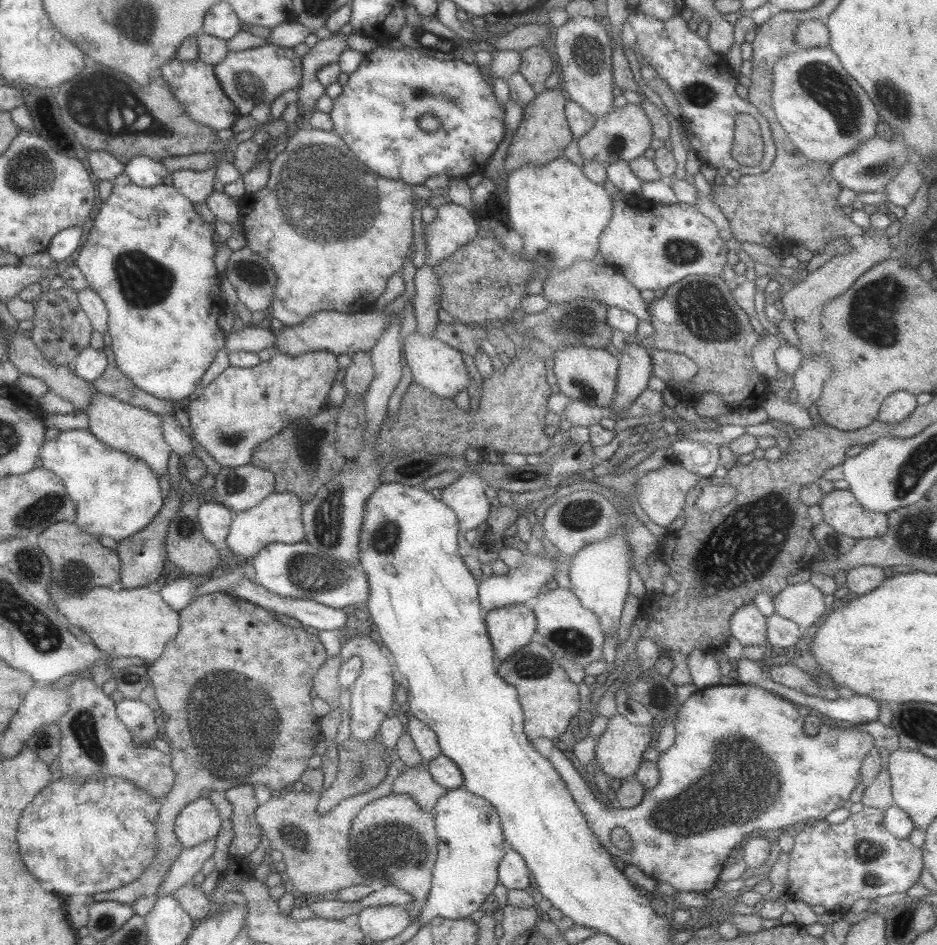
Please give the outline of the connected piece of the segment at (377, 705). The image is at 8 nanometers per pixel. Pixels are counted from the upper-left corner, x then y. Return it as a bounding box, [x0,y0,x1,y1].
[340,630,396,742]

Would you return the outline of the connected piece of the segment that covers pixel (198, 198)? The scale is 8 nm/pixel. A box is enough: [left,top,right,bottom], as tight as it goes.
[172,168,217,204]

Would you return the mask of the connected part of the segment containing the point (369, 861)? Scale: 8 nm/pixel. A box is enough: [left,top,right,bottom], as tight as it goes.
[349,792,438,903]

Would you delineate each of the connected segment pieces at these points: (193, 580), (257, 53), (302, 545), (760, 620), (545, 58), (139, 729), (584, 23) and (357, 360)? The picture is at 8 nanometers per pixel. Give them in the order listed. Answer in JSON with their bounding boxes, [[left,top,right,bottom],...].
[[158,576,206,613],[214,43,303,115],[249,540,369,609],[731,603,769,648],[519,45,554,88],[115,698,159,744],[554,16,616,117],[343,352,375,398]]

